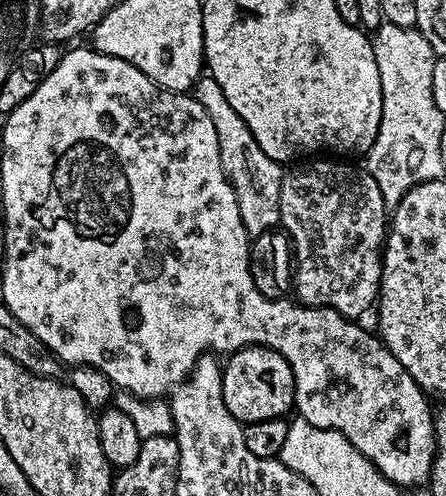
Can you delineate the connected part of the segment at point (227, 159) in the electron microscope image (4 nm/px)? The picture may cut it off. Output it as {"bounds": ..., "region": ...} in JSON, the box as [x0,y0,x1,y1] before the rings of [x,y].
{"bounds":[195,75,283,238],"region":[[[203,75],[197,80],[195,96],[199,103],[203,103],[207,115],[211,115],[211,123],[215,123],[215,135],[219,135],[219,151],[225,175],[237,193],[239,211],[243,215],[250,238],[257,237],[263,231],[274,228],[281,220],[279,195],[283,176],[282,162],[271,159],[271,155],[267,155],[263,147],[255,143],[255,135],[251,135],[247,123],[239,119],[235,107],[227,103],[219,83],[215,83],[213,77]]]}

